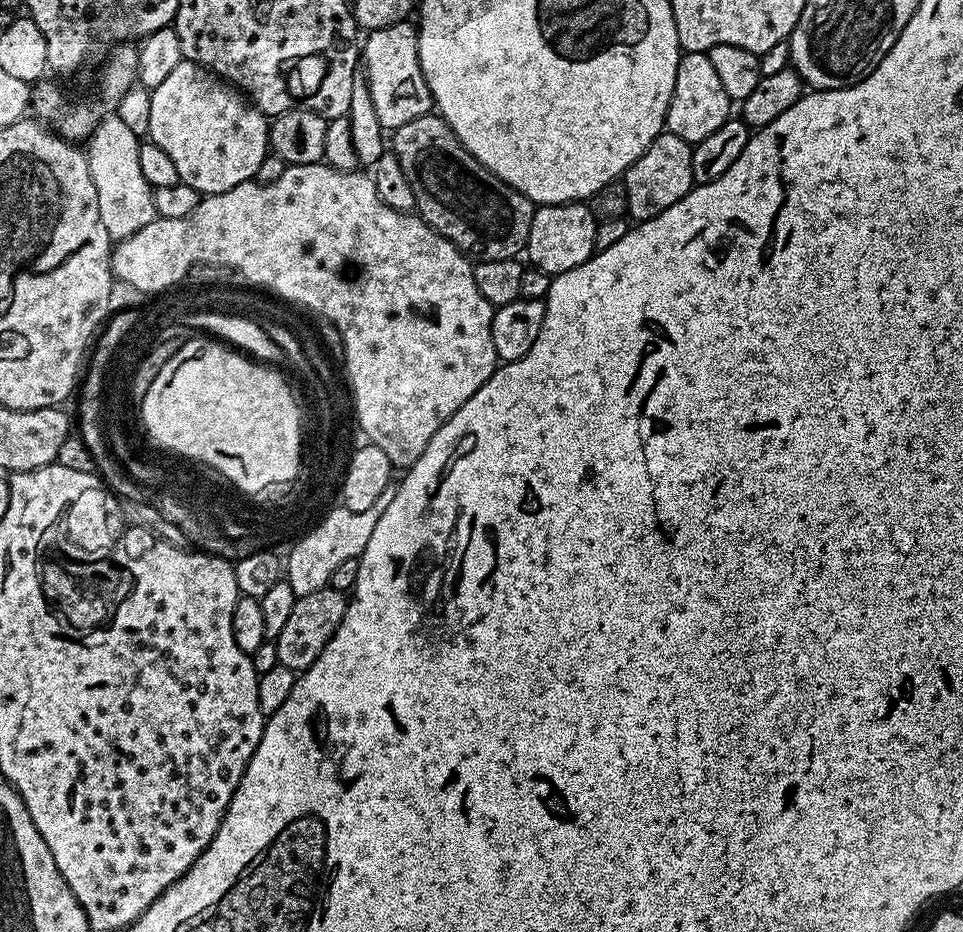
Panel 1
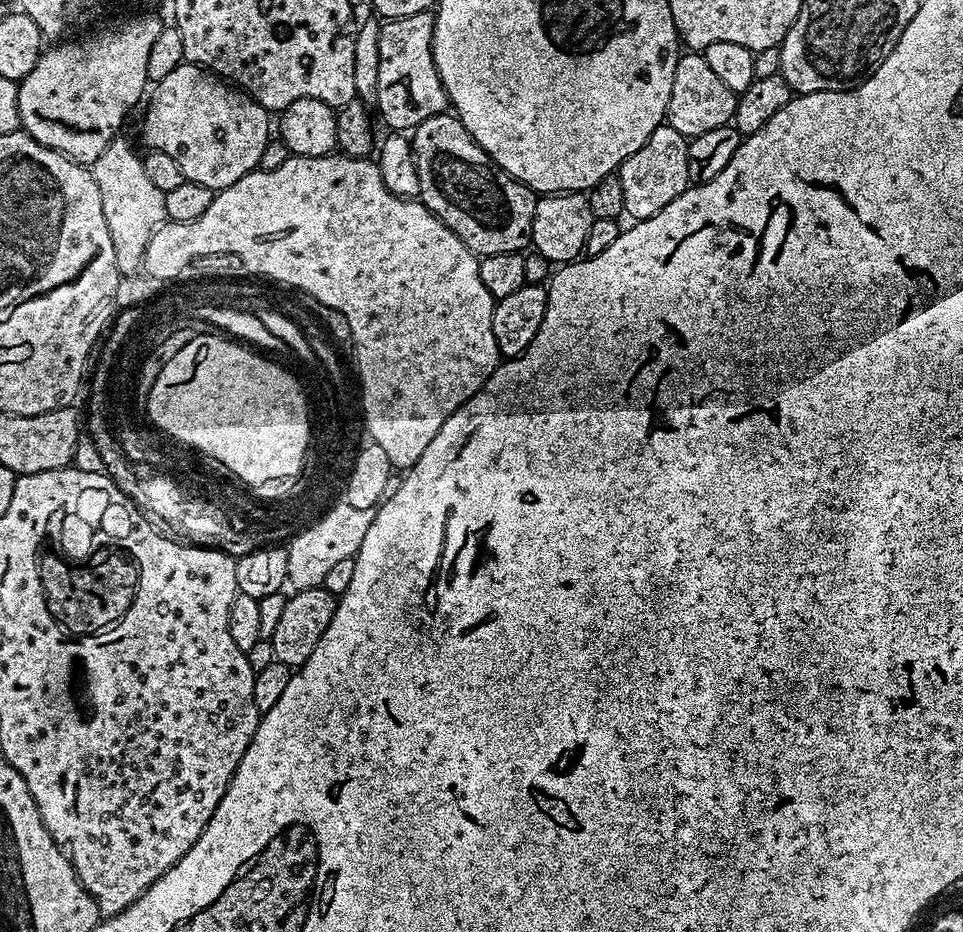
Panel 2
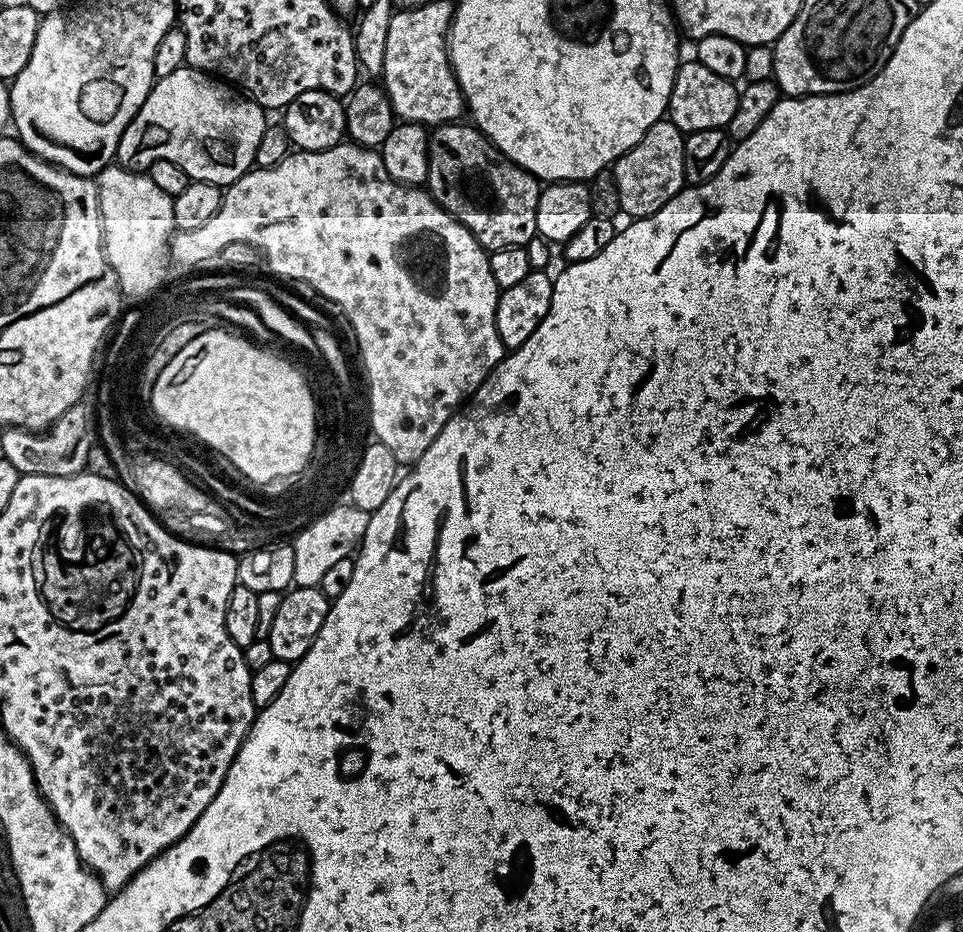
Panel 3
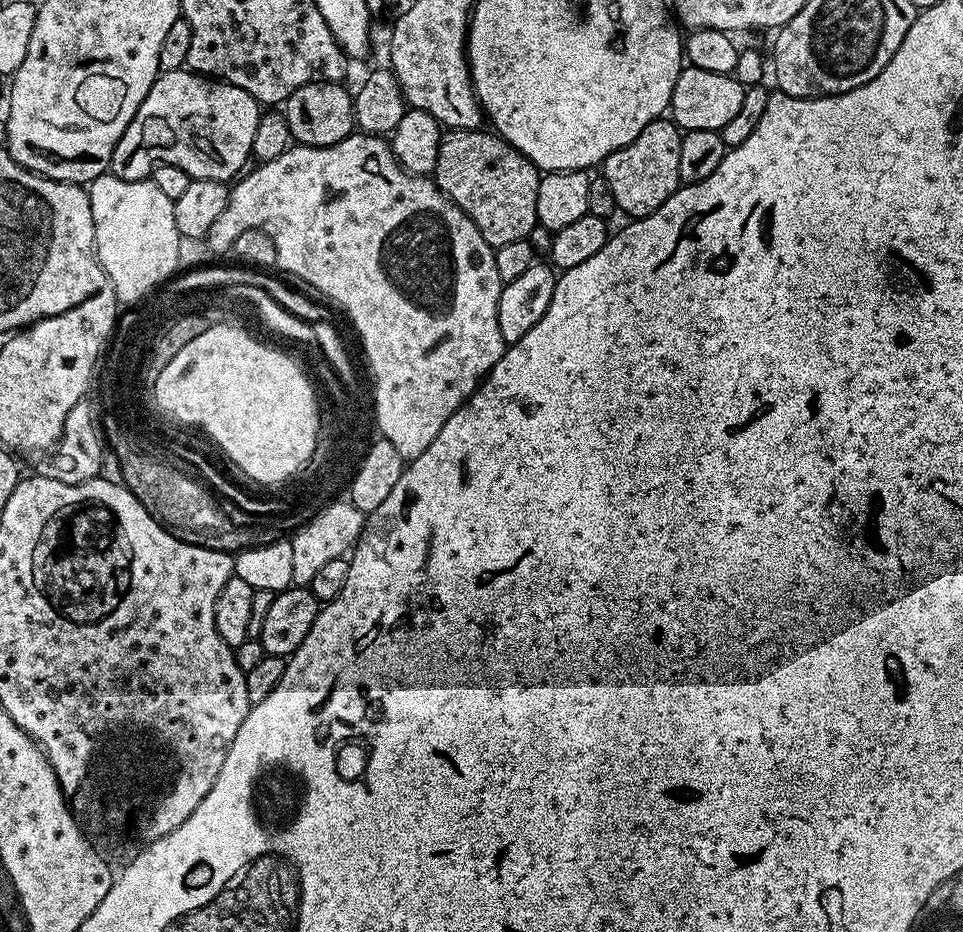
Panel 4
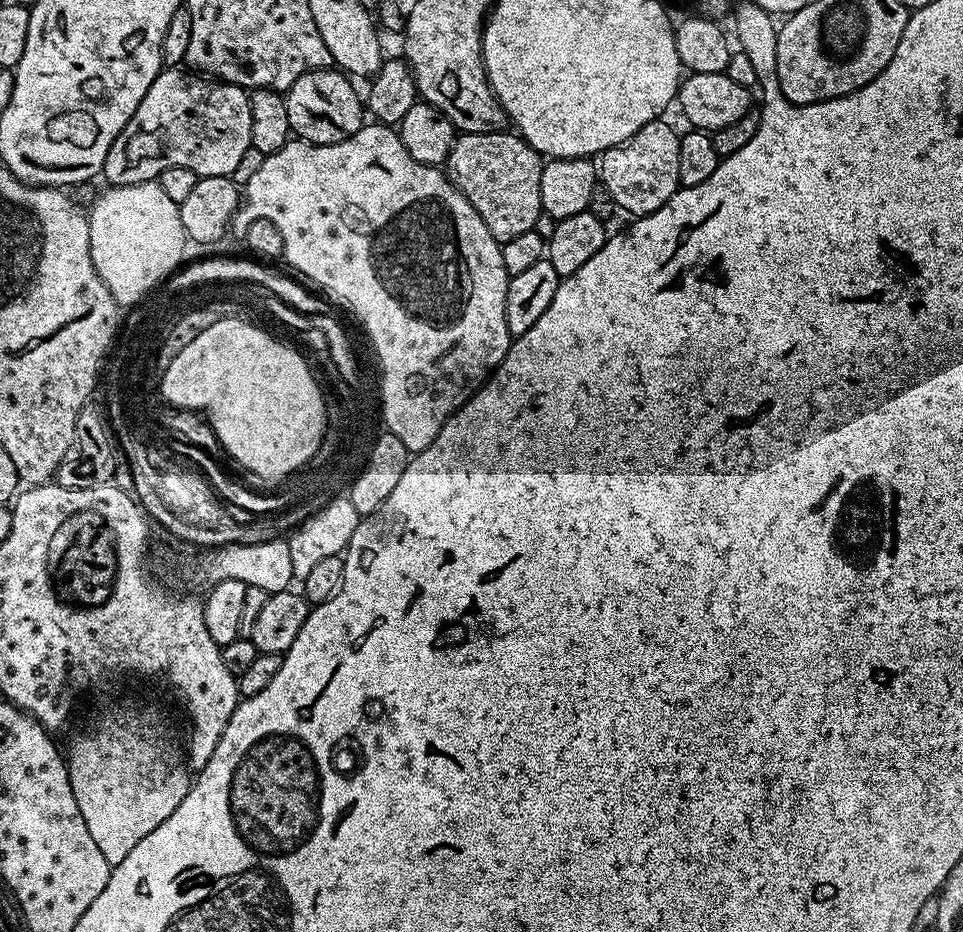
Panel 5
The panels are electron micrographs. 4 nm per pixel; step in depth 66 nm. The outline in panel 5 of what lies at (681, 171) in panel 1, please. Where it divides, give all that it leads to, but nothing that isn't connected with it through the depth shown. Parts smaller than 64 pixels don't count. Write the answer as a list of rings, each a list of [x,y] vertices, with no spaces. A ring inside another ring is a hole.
[[[657,118],[655,120],[652,120],[647,124],[646,126],[642,126],[639,128],[638,131],[635,132],[635,134],[632,135],[629,140],[624,140],[622,143],[620,143],[618,146],[614,146],[613,148],[608,148],[604,152],[600,153],[598,157],[598,180],[599,183],[602,185],[603,188],[605,188],[608,193],[610,194],[610,198],[612,199],[613,205],[617,209],[620,208],[624,212],[629,212],[629,217],[632,218],[639,218],[642,216],[649,216],[651,212],[654,210],[658,210],[663,206],[668,199],[676,193],[677,188],[680,187],[680,179],[678,178],[678,146],[680,145],[680,138],[681,133],[679,131],[675,132],[674,129],[671,128],[670,125],[667,124],[667,119],[664,118]]]

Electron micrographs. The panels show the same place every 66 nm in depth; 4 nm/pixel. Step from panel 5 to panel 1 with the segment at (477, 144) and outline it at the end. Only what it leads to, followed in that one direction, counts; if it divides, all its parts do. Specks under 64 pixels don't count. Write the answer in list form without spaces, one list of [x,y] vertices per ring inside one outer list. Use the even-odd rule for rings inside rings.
[[[440,115],[414,118],[414,122],[406,122],[406,126],[395,129],[390,136],[390,152],[398,158],[402,172],[406,174],[406,182],[410,182],[410,190],[414,190],[415,211],[420,219],[446,237],[459,252],[479,262],[514,260],[525,251],[534,211],[532,200],[502,182],[502,178],[473,158]]]

